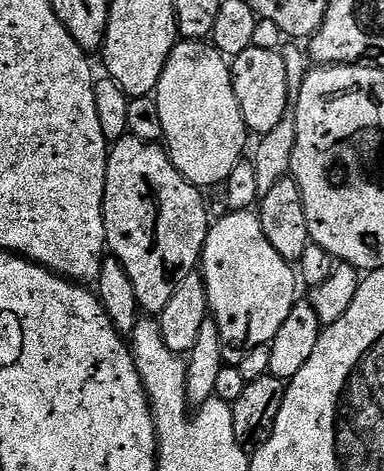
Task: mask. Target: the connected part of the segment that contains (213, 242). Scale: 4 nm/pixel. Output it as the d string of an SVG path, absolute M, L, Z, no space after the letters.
M252 210L233 211L210 226L199 267L205 280L211 316L218 323L221 341L225 345L234 343L237 347L248 349L272 343L283 321L287 321L287 313L291 313L291 309L299 301L294 264L275 253L275 245L267 241L260 218Z

